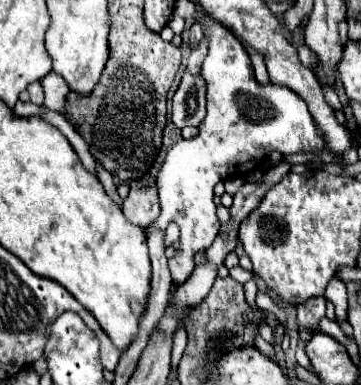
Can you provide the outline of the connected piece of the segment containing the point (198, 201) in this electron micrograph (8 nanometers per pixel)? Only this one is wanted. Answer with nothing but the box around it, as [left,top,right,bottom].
[156,19,326,285]

